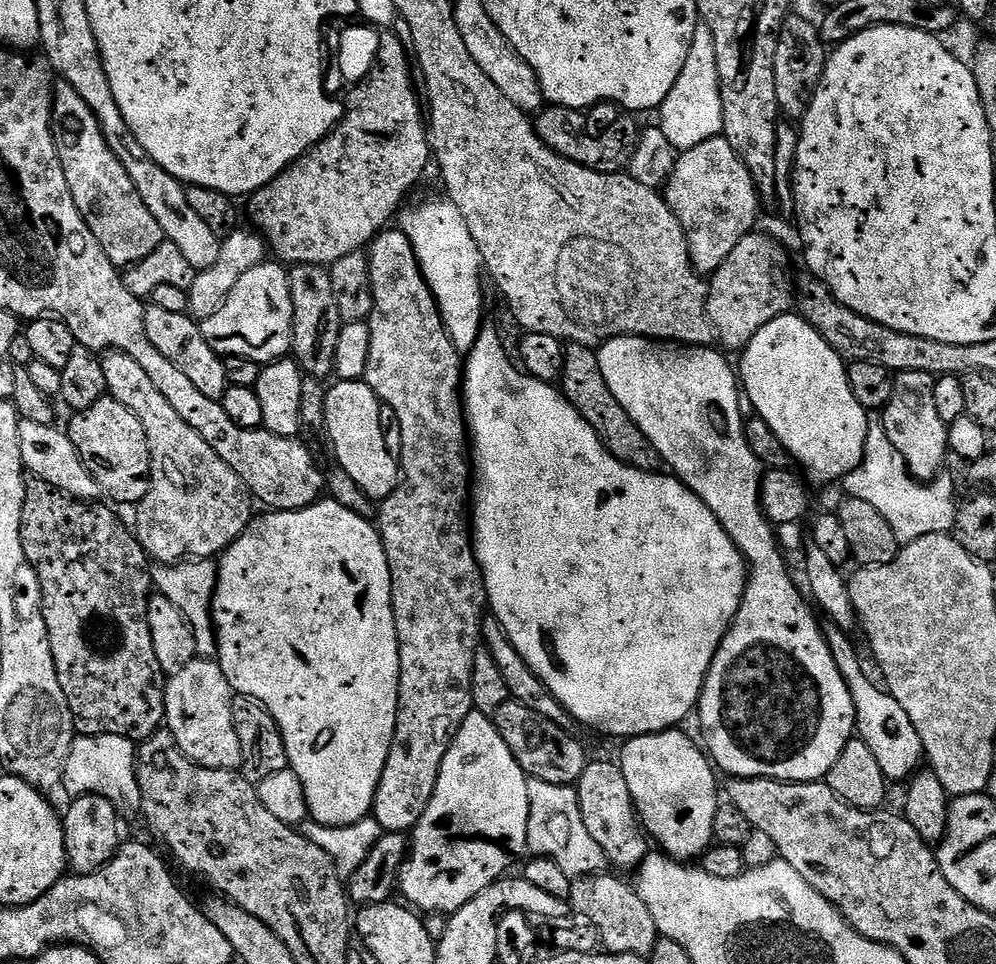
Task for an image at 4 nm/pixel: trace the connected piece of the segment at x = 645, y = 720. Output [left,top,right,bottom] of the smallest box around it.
[462,327,748,738]

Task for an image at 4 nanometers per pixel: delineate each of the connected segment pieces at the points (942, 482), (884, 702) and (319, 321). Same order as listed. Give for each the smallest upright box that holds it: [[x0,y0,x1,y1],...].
[[842,413,956,545],[824,623,925,782],[288,264,342,378]]

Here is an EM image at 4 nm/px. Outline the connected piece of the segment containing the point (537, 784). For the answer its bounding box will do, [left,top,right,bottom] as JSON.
[528,779,605,878]

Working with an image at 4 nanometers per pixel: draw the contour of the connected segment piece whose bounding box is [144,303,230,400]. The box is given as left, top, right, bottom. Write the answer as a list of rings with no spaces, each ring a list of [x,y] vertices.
[[[149,303],[144,310],[144,321],[150,343],[169,362],[174,362],[174,366],[178,366],[178,370],[182,370],[182,374],[186,374],[186,378],[190,378],[190,382],[194,382],[194,387],[201,394],[206,394],[206,398],[215,400],[220,400],[226,394],[230,385],[226,378],[224,357],[212,349],[210,342],[206,342],[200,324],[188,312],[175,313],[162,310],[161,306]]]

